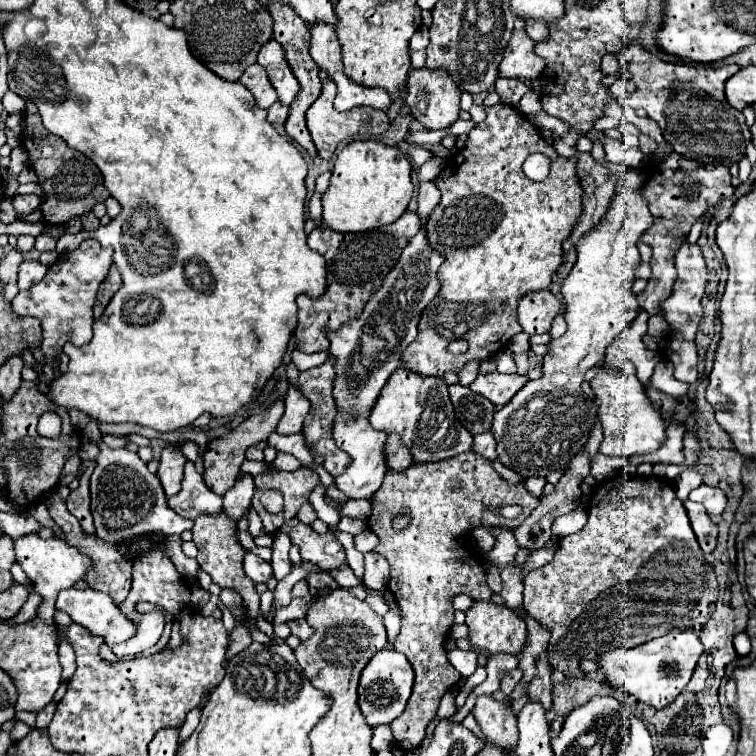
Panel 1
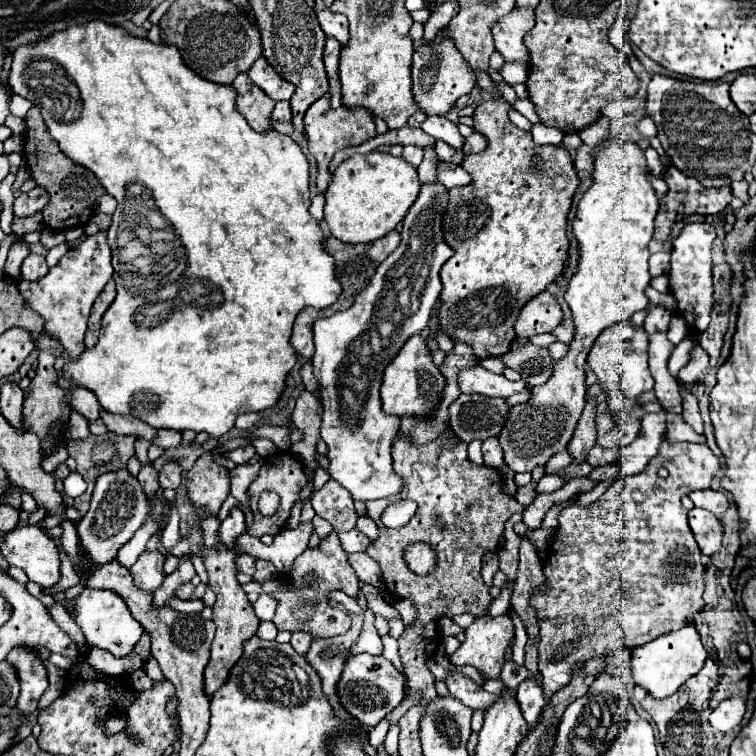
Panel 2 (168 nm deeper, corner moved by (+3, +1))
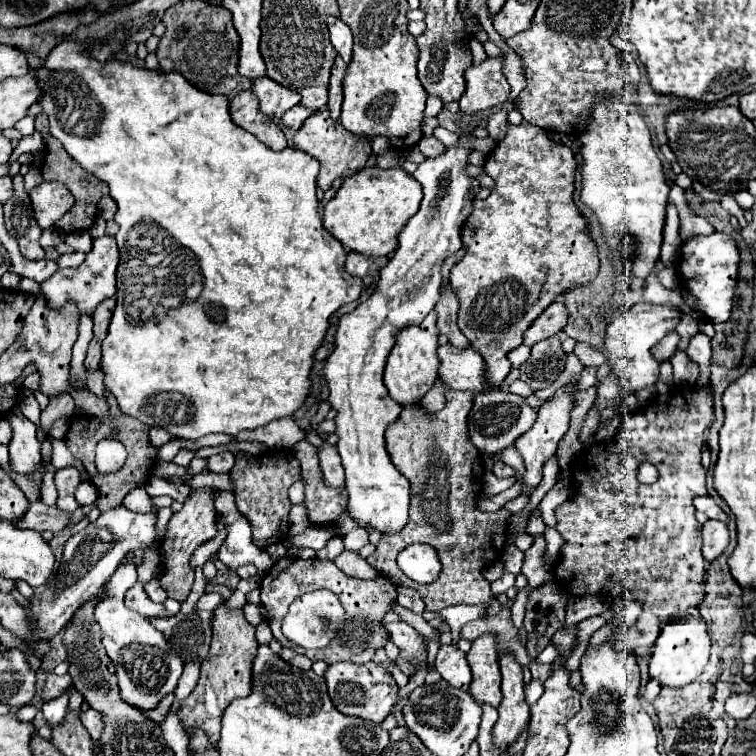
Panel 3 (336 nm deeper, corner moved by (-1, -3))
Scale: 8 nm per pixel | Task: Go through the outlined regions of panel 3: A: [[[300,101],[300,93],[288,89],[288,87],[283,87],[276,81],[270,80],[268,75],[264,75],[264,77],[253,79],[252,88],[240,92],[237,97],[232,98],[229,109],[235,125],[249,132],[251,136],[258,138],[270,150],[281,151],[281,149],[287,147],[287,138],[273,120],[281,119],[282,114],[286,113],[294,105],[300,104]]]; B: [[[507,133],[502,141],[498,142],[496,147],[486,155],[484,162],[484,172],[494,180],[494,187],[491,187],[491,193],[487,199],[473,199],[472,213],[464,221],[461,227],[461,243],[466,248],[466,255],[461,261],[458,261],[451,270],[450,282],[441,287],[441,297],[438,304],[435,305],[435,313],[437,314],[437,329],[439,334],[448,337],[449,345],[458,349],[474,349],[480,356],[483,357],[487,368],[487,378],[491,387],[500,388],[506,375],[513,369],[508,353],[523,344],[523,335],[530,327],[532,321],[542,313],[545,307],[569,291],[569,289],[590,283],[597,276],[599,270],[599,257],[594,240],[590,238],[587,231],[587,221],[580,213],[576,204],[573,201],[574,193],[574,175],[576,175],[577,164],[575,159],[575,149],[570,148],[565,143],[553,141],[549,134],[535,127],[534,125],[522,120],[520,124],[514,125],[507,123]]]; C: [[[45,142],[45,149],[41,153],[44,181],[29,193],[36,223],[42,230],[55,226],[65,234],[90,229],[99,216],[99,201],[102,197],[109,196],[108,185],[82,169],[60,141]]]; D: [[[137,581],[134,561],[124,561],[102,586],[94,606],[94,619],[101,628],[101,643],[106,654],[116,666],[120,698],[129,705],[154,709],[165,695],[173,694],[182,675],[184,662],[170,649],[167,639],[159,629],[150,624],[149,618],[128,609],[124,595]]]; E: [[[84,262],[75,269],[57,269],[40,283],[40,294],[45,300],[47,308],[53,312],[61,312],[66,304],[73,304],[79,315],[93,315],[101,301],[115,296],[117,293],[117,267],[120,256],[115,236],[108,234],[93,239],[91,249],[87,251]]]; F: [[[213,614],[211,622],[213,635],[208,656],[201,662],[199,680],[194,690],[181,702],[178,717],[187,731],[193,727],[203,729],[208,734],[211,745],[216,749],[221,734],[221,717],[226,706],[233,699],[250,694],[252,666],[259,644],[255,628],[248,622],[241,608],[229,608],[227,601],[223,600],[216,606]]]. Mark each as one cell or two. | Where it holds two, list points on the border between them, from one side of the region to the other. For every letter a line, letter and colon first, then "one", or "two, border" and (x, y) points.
A: two, border (252, 88), (251, 91), (257, 99), (259, 109), (273, 119)
B: two, border (447, 286), (453, 292), (458, 302), (456, 314), (457, 327), (471, 347)
C: two, border (44, 181), (61, 182), (74, 199), (68, 210), (55, 225)
D: one
E: one
F: one

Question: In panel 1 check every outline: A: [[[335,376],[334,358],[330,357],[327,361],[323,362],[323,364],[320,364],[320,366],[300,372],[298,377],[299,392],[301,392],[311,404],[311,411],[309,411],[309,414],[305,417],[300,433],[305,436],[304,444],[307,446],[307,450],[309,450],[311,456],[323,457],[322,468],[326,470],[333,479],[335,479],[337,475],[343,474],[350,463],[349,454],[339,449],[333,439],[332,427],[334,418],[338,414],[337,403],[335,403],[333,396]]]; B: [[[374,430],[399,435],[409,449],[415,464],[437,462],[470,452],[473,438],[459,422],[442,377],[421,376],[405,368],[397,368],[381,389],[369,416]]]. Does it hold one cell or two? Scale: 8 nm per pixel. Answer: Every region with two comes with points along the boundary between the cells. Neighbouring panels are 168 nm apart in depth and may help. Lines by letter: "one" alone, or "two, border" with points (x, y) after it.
A: one
B: one

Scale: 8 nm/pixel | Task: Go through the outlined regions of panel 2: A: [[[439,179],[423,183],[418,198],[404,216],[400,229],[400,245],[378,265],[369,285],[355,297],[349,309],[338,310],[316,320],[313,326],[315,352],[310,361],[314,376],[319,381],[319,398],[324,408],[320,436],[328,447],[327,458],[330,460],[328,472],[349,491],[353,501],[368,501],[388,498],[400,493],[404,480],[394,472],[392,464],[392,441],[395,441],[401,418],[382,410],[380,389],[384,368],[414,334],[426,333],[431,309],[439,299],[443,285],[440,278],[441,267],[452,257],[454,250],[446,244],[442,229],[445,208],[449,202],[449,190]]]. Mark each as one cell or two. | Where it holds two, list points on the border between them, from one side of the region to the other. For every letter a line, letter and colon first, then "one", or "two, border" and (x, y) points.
A: one

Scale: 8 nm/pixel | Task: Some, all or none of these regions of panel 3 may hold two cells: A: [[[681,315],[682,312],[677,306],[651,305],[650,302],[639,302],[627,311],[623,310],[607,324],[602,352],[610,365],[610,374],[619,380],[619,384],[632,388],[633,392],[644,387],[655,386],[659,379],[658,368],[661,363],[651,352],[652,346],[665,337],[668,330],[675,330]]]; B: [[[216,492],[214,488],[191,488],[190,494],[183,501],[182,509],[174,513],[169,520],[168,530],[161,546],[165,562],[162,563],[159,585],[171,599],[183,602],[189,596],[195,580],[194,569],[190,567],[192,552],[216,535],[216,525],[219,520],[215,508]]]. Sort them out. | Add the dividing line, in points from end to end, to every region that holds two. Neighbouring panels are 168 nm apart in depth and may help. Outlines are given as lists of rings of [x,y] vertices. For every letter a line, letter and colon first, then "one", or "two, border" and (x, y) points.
A: one
B: one

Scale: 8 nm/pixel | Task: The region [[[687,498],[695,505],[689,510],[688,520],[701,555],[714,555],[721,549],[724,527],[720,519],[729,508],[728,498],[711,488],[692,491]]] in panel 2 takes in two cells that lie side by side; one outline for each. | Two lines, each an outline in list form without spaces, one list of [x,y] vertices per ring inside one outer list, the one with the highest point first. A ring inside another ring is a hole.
[[[711,488],[692,491],[687,494],[687,498],[692,501],[695,507],[707,509],[719,520],[729,508],[728,498],[725,493]]]
[[[694,506],[689,510],[688,520],[701,555],[711,556],[721,549],[724,527],[710,511]]]

